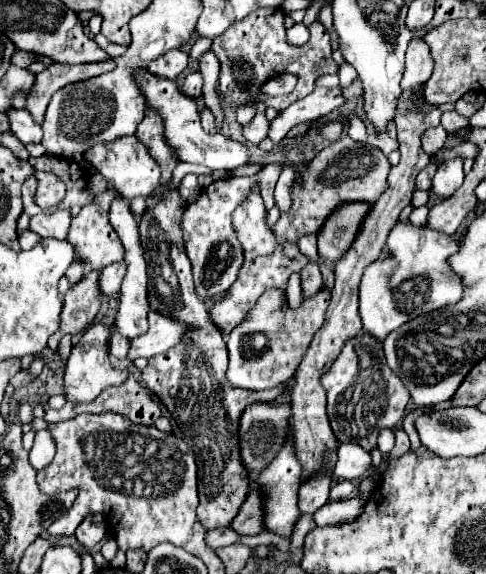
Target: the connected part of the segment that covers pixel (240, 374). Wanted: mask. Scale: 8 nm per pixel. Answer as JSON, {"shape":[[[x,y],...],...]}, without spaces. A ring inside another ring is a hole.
{"shape":[[[321,288],[315,296],[305,298],[299,308],[291,308],[287,304],[287,298],[283,296],[283,290],[267,290],[257,304],[251,308],[247,318],[227,334],[227,348],[229,348],[229,370],[227,370],[227,380],[237,386],[237,388],[247,388],[247,390],[269,390],[275,388],[287,380],[293,378],[303,354],[307,352],[307,346],[311,344],[313,334],[321,328],[325,320],[325,310],[329,306],[329,290]],[[263,332],[267,336],[265,346],[261,352],[251,354],[249,350],[249,340],[253,334]]]}

